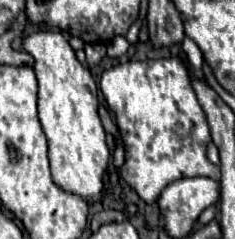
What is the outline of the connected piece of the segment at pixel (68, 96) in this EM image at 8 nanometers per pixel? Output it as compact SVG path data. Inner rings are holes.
M59 30L31 32L23 38L21 48L35 60L33 70L39 82L39 120L49 142L53 180L63 190L85 196L91 204L103 196L111 156L97 114L97 84L91 72L77 60L67 36Z

